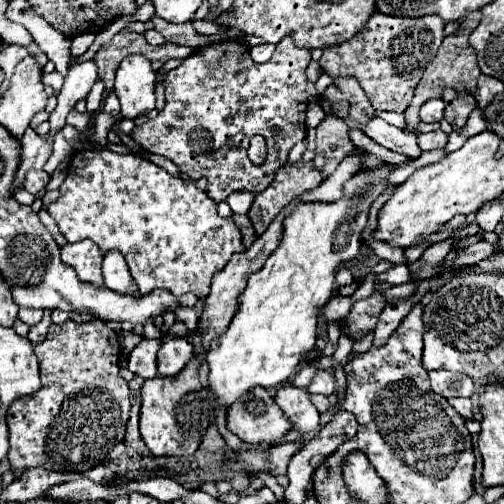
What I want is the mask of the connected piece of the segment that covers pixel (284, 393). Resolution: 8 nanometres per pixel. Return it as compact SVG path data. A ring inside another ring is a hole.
M287 383L279 387L275 401L287 413L287 417L291 417L293 427L295 431L299 431L299 435L315 433L315 429L319 427L319 411L311 403L307 389L299 389Z

